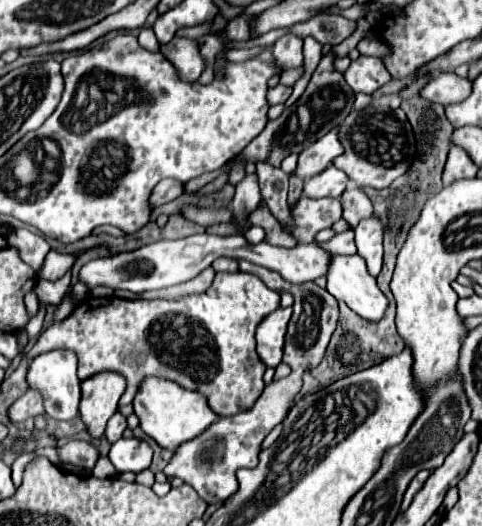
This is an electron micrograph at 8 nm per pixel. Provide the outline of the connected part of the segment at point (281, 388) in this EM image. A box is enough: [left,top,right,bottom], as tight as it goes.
[164,370,304,504]

